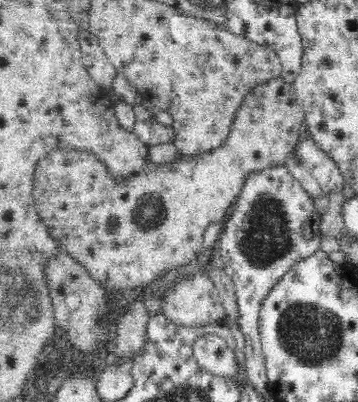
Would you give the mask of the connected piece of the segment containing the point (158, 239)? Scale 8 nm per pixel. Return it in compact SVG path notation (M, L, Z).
M282 76L270 78L267 82L252 86L248 93L242 98L238 107L234 110L230 129L226 139L218 146L208 151L193 154L180 154L171 163L147 165L146 169L127 173L126 177L113 177L111 167L107 162L99 158L97 153L77 149L75 147L57 146L43 155L36 163L32 174L32 197L35 199L34 210L36 216L40 218L41 224L47 229L47 236L51 237L73 260L76 260L87 272L88 275L101 285L105 291L135 289L151 289L167 270L174 272L178 266L189 264L203 250L203 234L212 223L220 223L227 216L234 198L242 187L243 179L249 171L255 169L269 168L273 165L283 164L285 158L295 152L297 144L300 142L301 130L305 127L303 107L299 104L299 99L295 96L295 89L291 83L285 81Z

